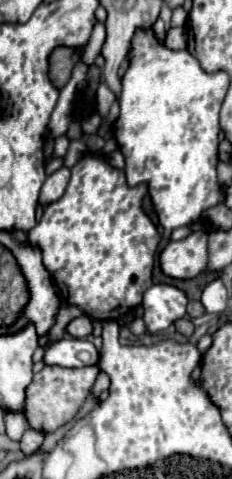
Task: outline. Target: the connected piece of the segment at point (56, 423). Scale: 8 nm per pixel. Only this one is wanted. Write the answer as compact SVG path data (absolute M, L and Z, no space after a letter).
M44 366L38 374L34 374L32 384L26 390L26 420L34 430L40 432L54 432L56 428L70 422L78 408L84 404L86 396L90 394L94 380L98 376L98 366L84 366L84 368L58 368L58 366Z

